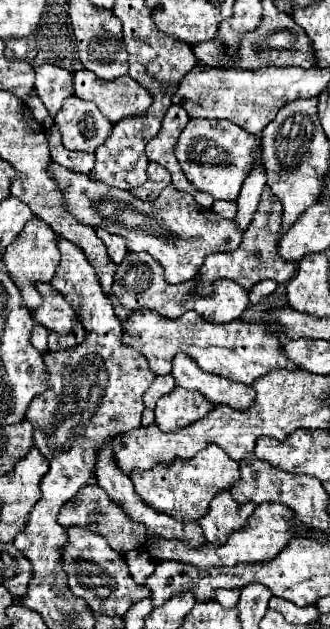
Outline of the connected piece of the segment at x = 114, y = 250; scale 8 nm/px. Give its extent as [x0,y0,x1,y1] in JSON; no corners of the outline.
[96,228,128,264]

